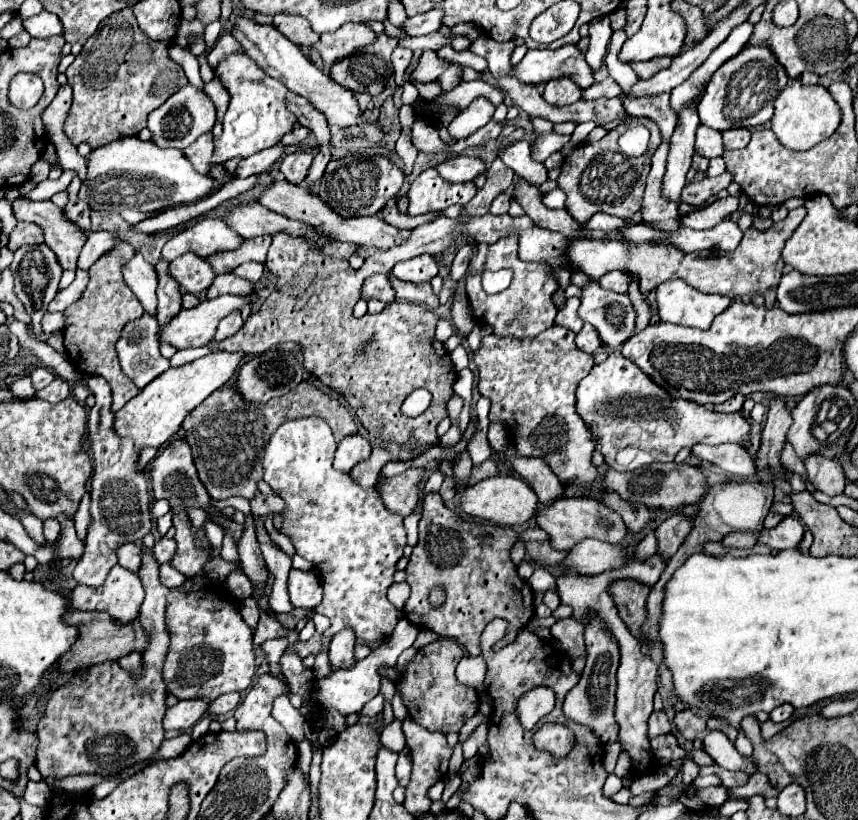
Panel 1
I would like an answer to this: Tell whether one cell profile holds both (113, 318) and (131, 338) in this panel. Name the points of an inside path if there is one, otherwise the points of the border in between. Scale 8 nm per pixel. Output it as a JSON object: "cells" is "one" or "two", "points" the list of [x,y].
{"cells":"two","points":[[133,382],[122,371],[115,346],[121,337],[124,325],[132,319],[141,317],[145,312]]}

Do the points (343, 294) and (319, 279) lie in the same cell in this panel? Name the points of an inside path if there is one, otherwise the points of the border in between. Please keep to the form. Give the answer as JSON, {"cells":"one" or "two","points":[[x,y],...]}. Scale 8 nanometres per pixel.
{"cells":"one","points":[[338,297]]}

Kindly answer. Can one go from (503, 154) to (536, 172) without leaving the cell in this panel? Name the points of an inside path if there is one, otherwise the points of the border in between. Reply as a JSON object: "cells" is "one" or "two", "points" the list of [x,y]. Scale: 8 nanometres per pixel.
{"cells":"one","points":[[520,163]]}

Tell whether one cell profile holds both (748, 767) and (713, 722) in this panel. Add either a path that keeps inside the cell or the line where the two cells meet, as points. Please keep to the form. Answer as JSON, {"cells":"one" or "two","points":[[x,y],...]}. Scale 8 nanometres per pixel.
{"cells":"two","points":[[707,730],[722,731],[722,733],[725,733],[728,736],[728,739],[730,739],[730,741],[732,741],[732,743],[734,744]]}

